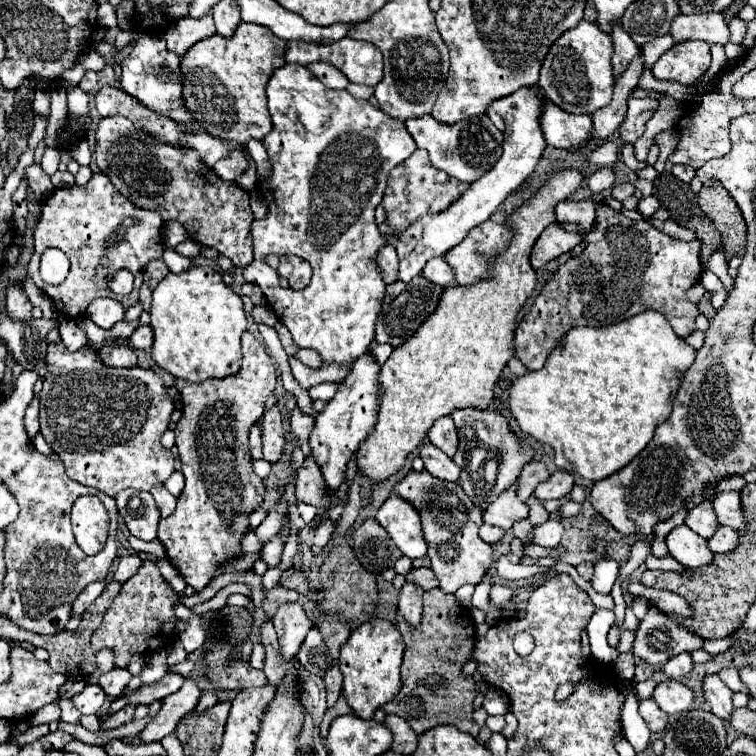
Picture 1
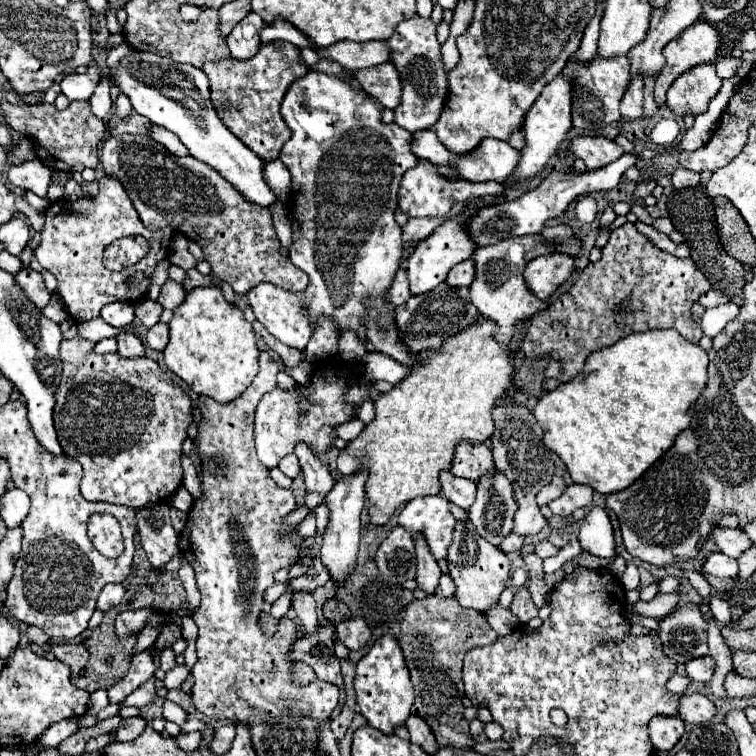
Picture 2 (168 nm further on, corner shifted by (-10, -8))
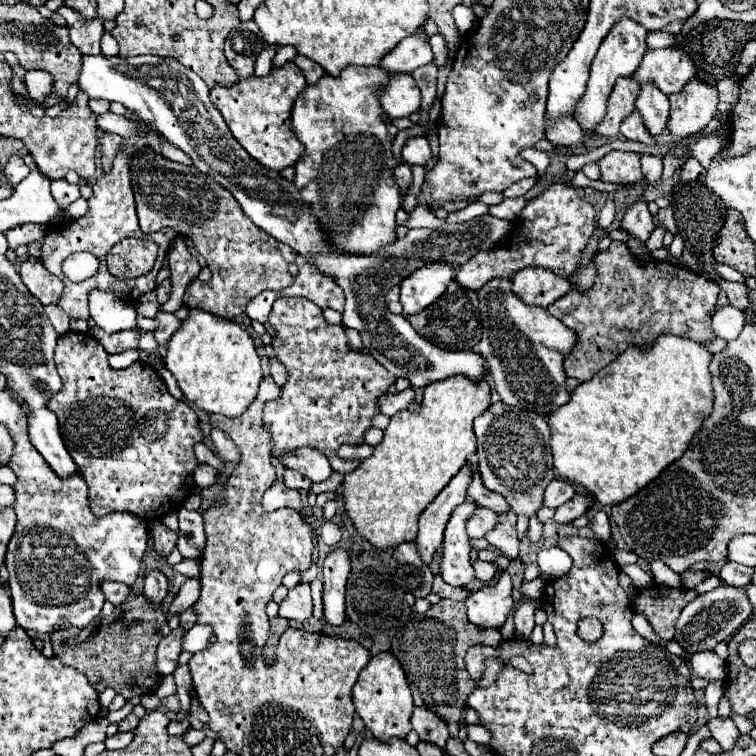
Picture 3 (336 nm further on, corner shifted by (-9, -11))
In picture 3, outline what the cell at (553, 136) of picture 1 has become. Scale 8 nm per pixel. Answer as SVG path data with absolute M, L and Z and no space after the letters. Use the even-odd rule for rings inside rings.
M610 151L600 161L600 179L620 185L640 183L644 179L640 171L640 155L626 151Z

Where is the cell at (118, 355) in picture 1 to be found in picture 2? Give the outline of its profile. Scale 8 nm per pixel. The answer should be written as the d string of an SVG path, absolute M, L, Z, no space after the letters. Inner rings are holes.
M119 332L115 336L115 340L119 344L119 356L123 356L123 358L133 358L133 356L145 354L145 346L143 346L141 338L137 338L133 332Z

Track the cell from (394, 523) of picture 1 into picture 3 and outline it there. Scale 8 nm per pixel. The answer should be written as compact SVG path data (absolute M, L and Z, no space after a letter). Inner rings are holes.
M474 503L458 505L450 521L446 523L444 541L442 541L442 579L450 585L466 585L474 579L474 567L470 563L470 543L464 529L464 521L474 513Z

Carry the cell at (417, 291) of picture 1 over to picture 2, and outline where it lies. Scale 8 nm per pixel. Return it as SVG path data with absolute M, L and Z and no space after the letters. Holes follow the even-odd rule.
M439 284L439 288L431 290L431 294L423 296L411 296L405 304L395 308L399 332L403 336L403 342L413 350L437 350L443 346L443 342L471 324L479 320L479 312L473 306L471 308L471 298L469 298L469 288L453 288L449 284Z

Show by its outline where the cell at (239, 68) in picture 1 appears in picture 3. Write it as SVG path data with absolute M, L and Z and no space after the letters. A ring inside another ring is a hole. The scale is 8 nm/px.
M290 61L284 67L274 67L266 77L252 75L250 79L238 81L232 87L214 85L210 91L210 99L222 113L236 141L250 153L250 157L254 157L268 169L282 171L284 167L294 165L304 151L302 143L290 131L292 103L304 87L306 79L302 71Z

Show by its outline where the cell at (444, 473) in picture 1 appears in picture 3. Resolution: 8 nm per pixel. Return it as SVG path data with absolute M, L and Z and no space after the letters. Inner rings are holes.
M478 507L478 511L474 511L474 515L466 521L466 531L470 537L484 537L492 527L496 525L496 515L494 511L486 511L484 507Z

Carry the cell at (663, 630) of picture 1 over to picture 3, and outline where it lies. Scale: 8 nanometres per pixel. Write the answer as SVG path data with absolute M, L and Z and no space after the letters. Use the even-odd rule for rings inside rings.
M720 585L714 591L708 591L704 595L698 595L694 601L690 601L676 625L674 625L674 641L680 643L680 647L686 651L688 657L700 651L710 651L714 649L720 641L728 641L752 615L754 607L750 605L746 591L740 587L730 587L730 585Z

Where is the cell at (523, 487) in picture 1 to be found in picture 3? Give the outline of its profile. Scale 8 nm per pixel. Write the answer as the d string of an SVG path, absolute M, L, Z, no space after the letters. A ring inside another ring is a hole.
M552 479L550 485L544 491L544 505L556 509L562 503L566 503L568 499L572 499L574 493L576 491L574 491L574 485L572 483L568 483L564 479Z

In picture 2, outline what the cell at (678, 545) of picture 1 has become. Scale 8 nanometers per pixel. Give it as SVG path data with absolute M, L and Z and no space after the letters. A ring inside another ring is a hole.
M717 552L717 554L711 554L711 558L705 562L703 572L707 576L717 576L717 578L737 578L739 566L735 558L729 558Z

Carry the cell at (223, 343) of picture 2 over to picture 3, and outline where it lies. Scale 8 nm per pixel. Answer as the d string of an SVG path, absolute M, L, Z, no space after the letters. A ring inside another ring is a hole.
M190 311L182 327L168 341L166 367L178 381L184 397L206 413L236 417L258 393L262 381L260 357L250 333L232 319L218 319L208 311Z

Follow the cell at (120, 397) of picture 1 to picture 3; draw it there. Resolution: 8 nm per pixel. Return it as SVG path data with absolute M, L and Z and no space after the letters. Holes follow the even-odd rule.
M64 333L58 339L54 361L64 385L50 399L50 409L60 421L60 433L68 453L88 483L88 501L94 517L108 515L110 511L128 511L144 521L154 521L166 513L178 511L194 487L192 473L198 459L192 447L204 439L194 409L184 399L174 399L160 375L142 361L120 371L112 369L106 361L104 347L88 333ZM88 401L94 401L98 407L96 413ZM98 419L102 421L102 427L98 427Z

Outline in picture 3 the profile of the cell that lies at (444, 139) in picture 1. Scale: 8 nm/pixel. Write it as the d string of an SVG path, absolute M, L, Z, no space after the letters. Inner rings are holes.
M410 137L402 147L402 161L408 165L426 165L432 153L428 149L426 137Z

